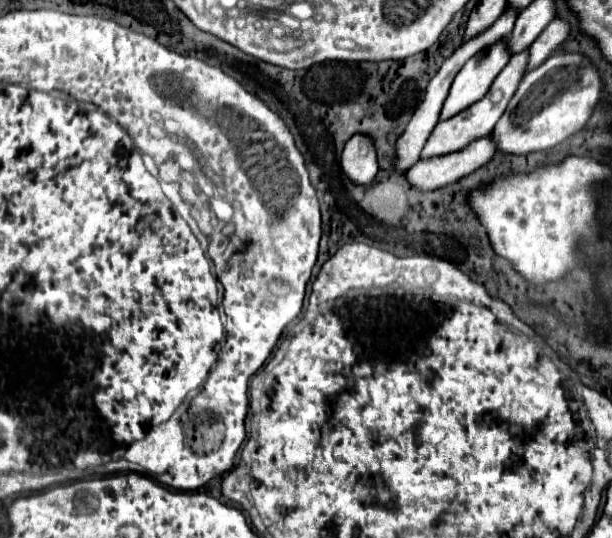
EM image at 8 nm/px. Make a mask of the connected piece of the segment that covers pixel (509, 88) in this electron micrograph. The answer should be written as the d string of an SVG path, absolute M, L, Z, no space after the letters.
M523 50L523 54L519 52L519 54L511 56L507 66L493 80L491 90L479 102L475 102L473 106L469 106L461 114L453 116L449 122L445 120L445 122L439 122L435 126L433 134L429 136L429 140L427 140L427 144L425 144L423 152L421 152L421 158L435 158L435 156L445 156L445 154L451 154L451 152L459 152L459 150L467 148L471 142L475 142L475 140L479 140L483 136L489 136L493 132L493 126L497 124L499 116L505 112L511 96L515 94L515 88L519 86L519 80L523 80L525 66L527 66L527 50Z

